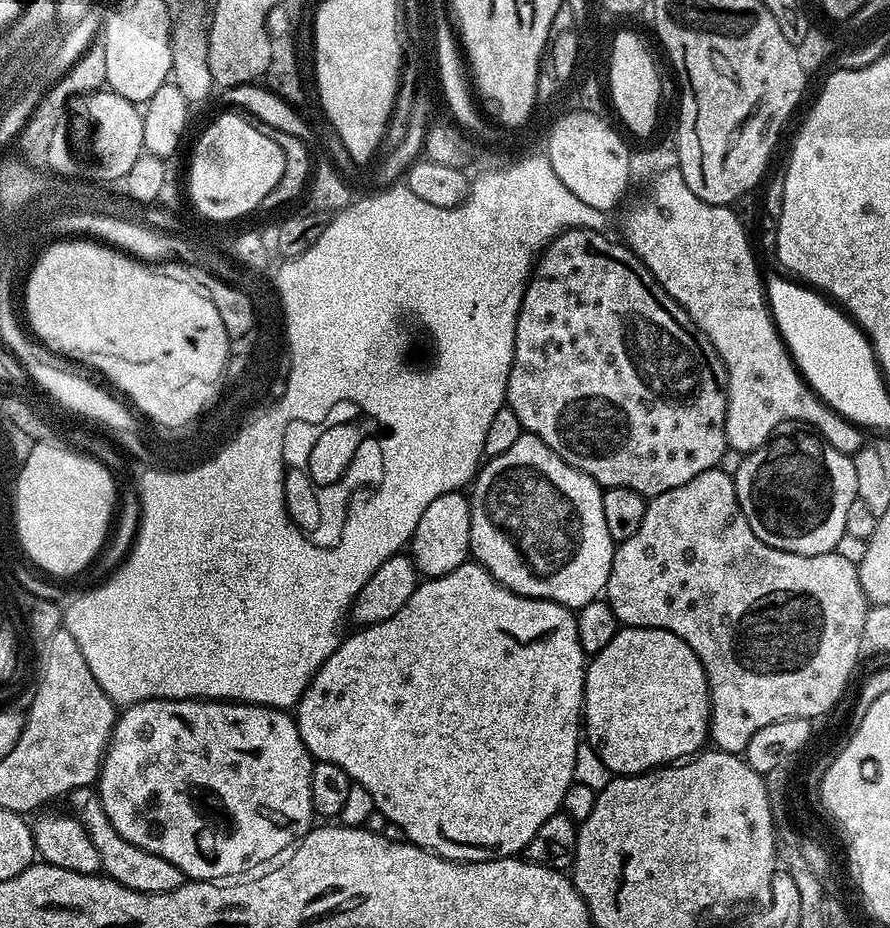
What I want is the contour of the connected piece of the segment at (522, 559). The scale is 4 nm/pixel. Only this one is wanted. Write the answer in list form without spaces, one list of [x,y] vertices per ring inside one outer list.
[[[533,432],[521,434],[508,450],[491,457],[487,463],[477,471],[468,496],[471,559],[519,596],[553,600],[573,610],[597,599],[608,587],[610,566],[616,553],[610,530],[606,530],[602,511],[604,493],[600,485],[582,474],[582,470],[558,458]]]

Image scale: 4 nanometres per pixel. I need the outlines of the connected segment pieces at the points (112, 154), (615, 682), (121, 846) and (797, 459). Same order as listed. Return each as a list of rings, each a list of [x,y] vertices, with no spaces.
[[[101,90],[99,92],[89,92],[76,97],[74,108],[88,115],[88,120],[92,123],[92,152],[96,155],[96,172],[104,180],[123,181],[124,175],[138,162],[140,156],[145,155],[144,151],[144,117],[141,109],[135,104],[131,104],[122,94],[114,94],[111,90]]]
[[[621,627],[603,650],[587,661],[582,732],[612,774],[638,776],[695,756],[709,739],[711,715],[708,679],[698,654],[665,628]]]
[[[95,787],[76,788],[68,793],[66,797],[67,807],[71,815],[79,820],[80,825],[86,830],[90,842],[100,855],[101,869],[110,879],[118,881],[122,886],[126,886],[135,892],[172,892],[179,884],[185,883],[185,876],[166,858],[158,858],[158,854],[150,854],[122,838],[118,830],[114,830],[112,823],[106,819],[102,810],[100,797]]]
[[[789,422],[741,460],[744,461],[734,468],[738,506],[742,514],[746,514],[746,522],[750,522],[750,530],[754,530],[754,534],[758,534],[766,546],[807,556],[835,552],[839,540],[849,531],[848,515],[852,512],[852,504],[857,503],[855,462],[849,453],[839,452],[830,446],[830,442],[819,432]]]

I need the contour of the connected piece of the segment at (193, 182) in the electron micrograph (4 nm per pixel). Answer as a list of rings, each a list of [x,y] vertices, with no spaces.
[[[228,110],[225,116],[218,117],[197,138],[196,149],[192,152],[192,165],[188,168],[188,182],[186,182],[186,190],[195,192],[196,204],[200,205],[204,212],[207,212],[209,216],[228,218],[231,222],[236,222],[239,216],[254,211],[263,200],[267,201],[280,179],[284,177],[284,155],[282,146],[278,146],[275,135],[269,134],[251,119],[243,115],[235,116],[235,114],[240,115]]]

